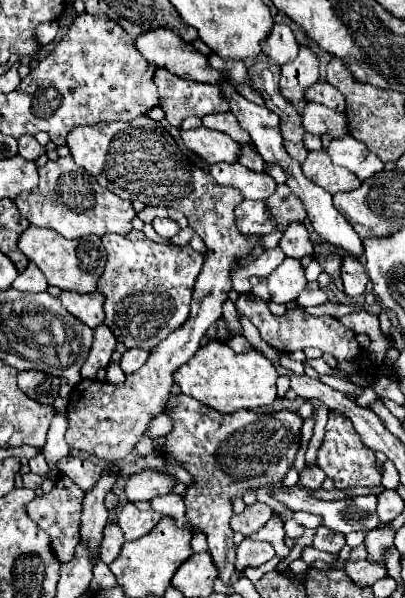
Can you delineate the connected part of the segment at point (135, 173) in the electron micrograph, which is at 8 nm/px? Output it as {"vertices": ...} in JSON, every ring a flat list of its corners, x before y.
{"vertices":[[141,115,131,121,75,127,67,135,67,147,75,163,87,169,101,187,107,187,127,201,139,199,145,205,173,207,181,211,187,217,189,227,193,227,207,245,205,263,195,283,187,323,163,339,163,343,159,343,151,353,149,361,137,373,127,375,125,383,111,385,97,379,83,379,71,393,67,405,67,445,71,449,97,455,103,461,117,463,141,439,151,417,165,409,173,385,173,371,195,355,207,329,221,317,221,305,233,287,229,279,231,265,257,247,257,237,245,237,235,227,233,209,243,201,243,195,233,187,215,183,211,175,185,161,173,137,161,127,161,123,149,117]]}

